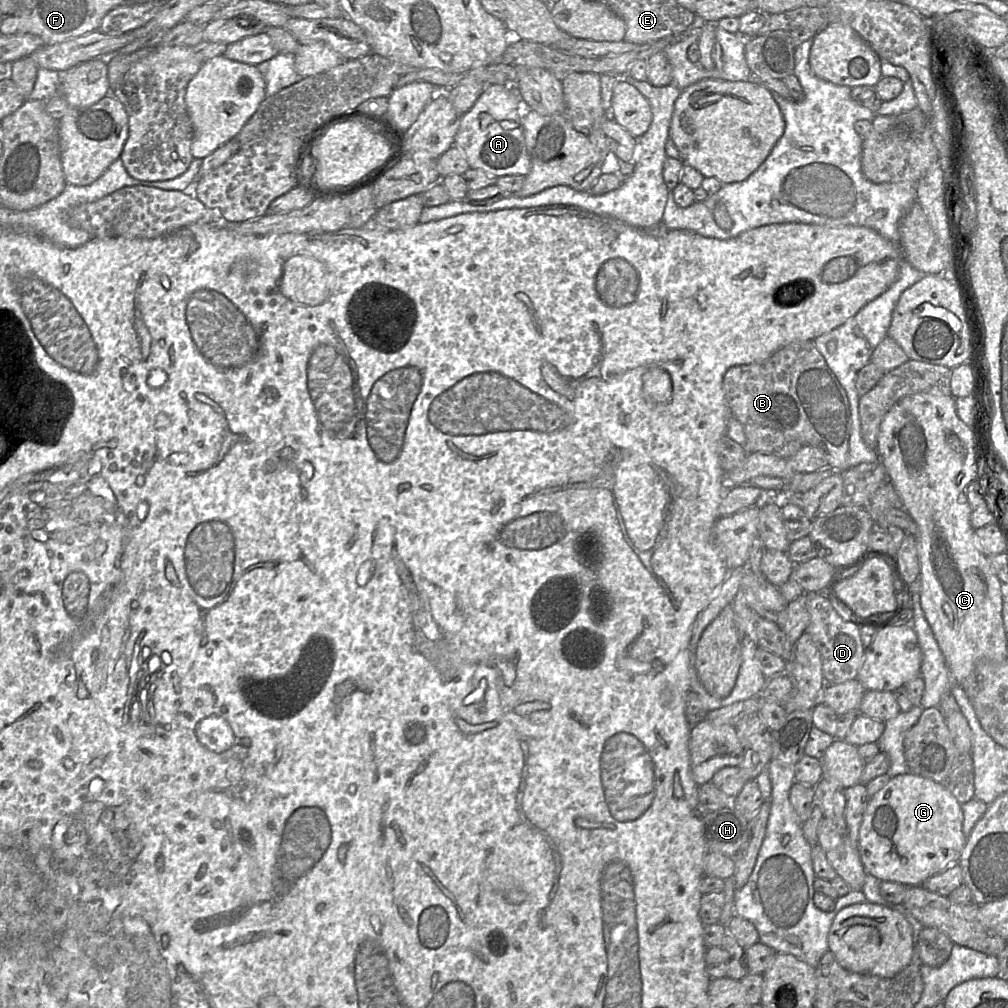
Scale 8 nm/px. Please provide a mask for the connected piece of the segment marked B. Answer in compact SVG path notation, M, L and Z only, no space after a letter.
M813 341L791 343L763 361L730 367L723 377L723 390L730 415L740 423L769 427L803 446L819 448L836 471L850 468L848 397Z

